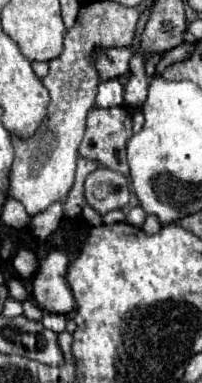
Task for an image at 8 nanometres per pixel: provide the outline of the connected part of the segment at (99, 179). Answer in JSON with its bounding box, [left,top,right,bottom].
[85,167,129,215]

